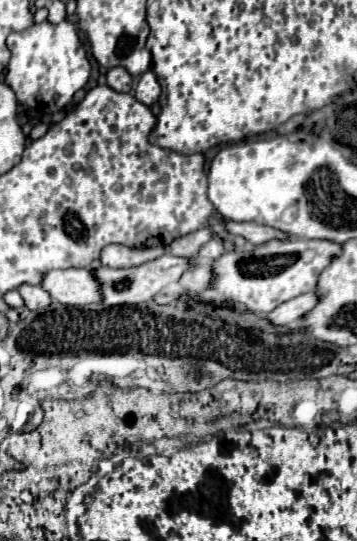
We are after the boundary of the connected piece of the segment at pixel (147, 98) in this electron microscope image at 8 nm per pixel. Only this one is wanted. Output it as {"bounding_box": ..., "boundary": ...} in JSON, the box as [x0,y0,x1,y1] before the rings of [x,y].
{"bounding_box":[135,70,161,106],"boundary":[[[151,70],[145,72],[145,74],[139,78],[139,84],[137,84],[137,88],[135,88],[135,98],[137,98],[139,102],[143,102],[145,106],[151,106],[153,102],[157,102],[159,94],[161,94],[161,86],[159,86],[159,82],[157,82],[157,76],[155,76]]]}

